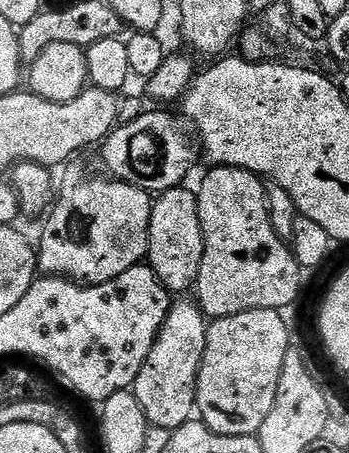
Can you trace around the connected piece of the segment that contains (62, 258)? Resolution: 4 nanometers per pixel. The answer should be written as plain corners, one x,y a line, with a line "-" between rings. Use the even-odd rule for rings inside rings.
81,175
62,191
60,188
44,220
46,223
41,231
41,244
38,242
35,247
38,268
46,276
64,277
82,285
100,285
119,277
119,273
127,273
127,269
138,266
148,256
154,196
143,187
101,175

